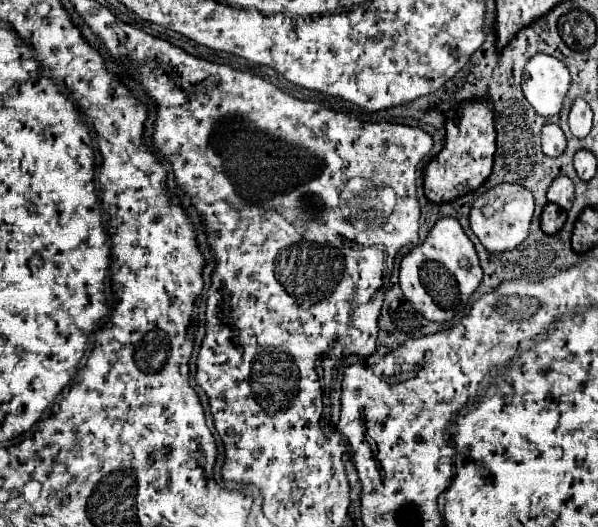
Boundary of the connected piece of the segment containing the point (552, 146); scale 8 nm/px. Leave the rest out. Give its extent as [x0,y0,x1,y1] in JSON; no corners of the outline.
[542,123,566,157]

